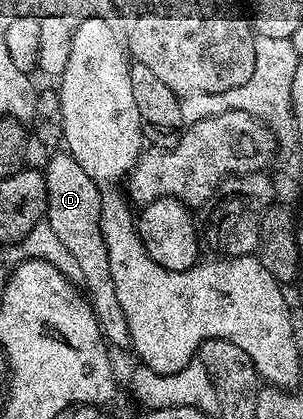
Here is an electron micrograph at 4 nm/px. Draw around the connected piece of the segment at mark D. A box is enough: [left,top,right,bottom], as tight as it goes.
[44,150,130,349]

